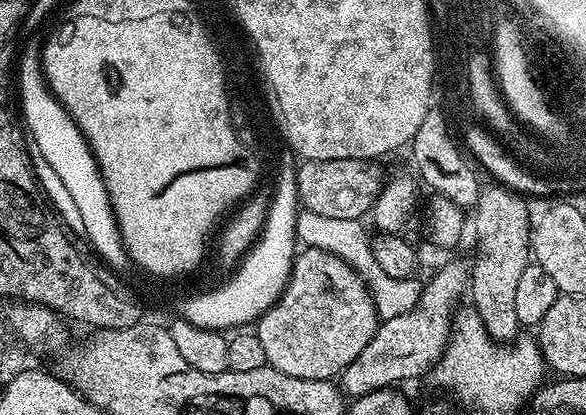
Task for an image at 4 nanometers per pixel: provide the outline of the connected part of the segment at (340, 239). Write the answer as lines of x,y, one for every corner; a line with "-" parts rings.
301,209
296,219
296,233
298,240
306,247
325,250
345,262
363,279
365,285
376,303
377,316
380,320
395,318
400,314
407,314
409,310
417,308
417,301
421,297
422,282
413,277
407,279
392,279
384,274
377,264
370,234
364,227
362,220
334,219
325,215
318,215
310,209

